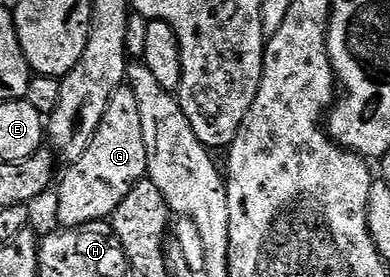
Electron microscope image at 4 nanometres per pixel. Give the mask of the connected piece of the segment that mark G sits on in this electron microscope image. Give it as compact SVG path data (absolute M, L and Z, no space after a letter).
M122 85L110 96L110 104L82 156L77 162L67 167L68 171L59 179L60 203L56 206L56 218L61 227L81 226L87 222L111 219L112 214L126 200L126 192L134 184L145 181L148 165L146 164L146 140L142 140L142 116L138 113L138 100L128 85Z

